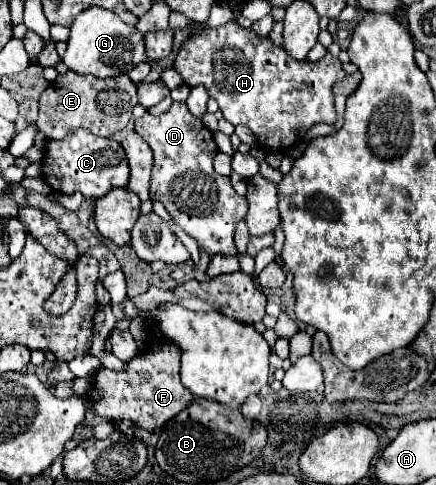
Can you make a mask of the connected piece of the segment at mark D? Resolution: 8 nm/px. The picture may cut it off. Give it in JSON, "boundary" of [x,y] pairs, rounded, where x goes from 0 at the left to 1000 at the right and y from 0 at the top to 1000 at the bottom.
{"boundary":[[[399,208],[394,221],[372,237],[335,233],[326,245],[312,245],[307,274],[317,274],[353,315],[344,410],[367,414],[404,464],[450,493],[454,509],[477,526],[546,526],[537,476],[541,460],[560,452],[569,419],[532,390],[528,365],[500,361],[486,344],[500,311],[486,270],[431,229],[427,212]]]}

